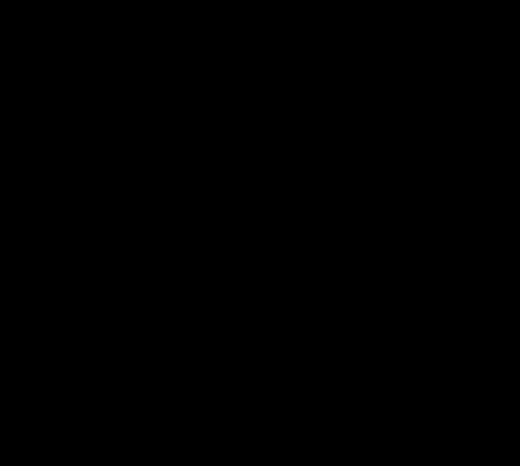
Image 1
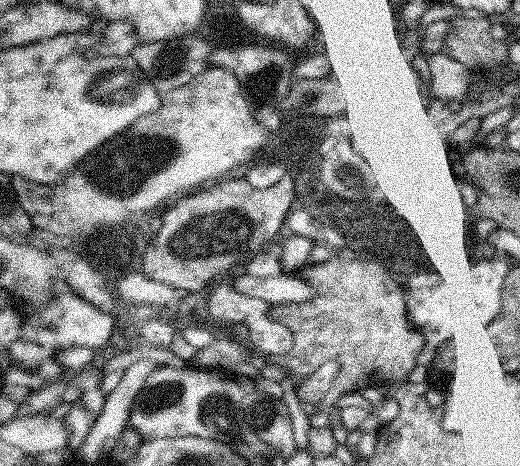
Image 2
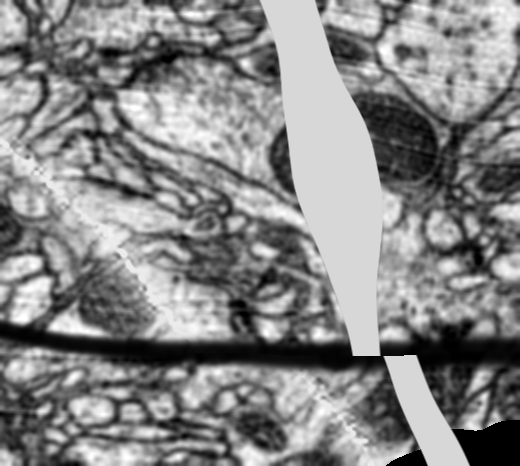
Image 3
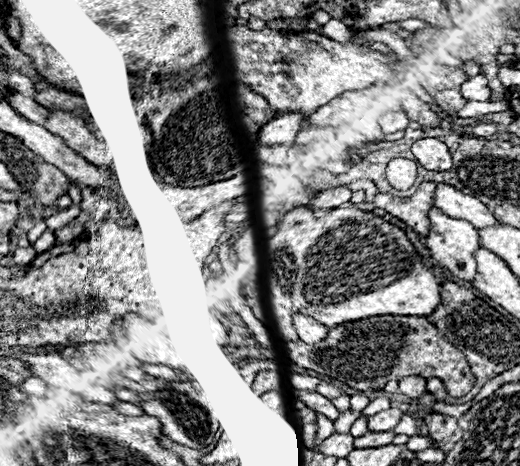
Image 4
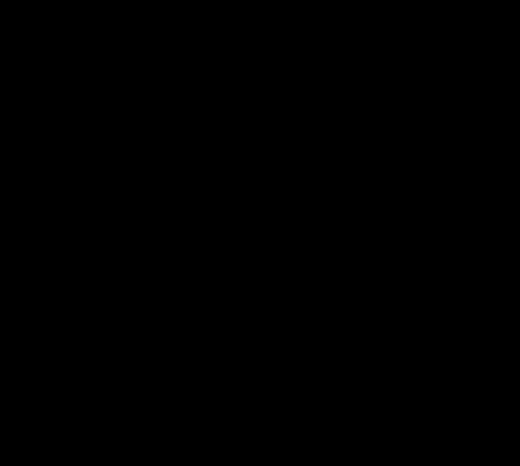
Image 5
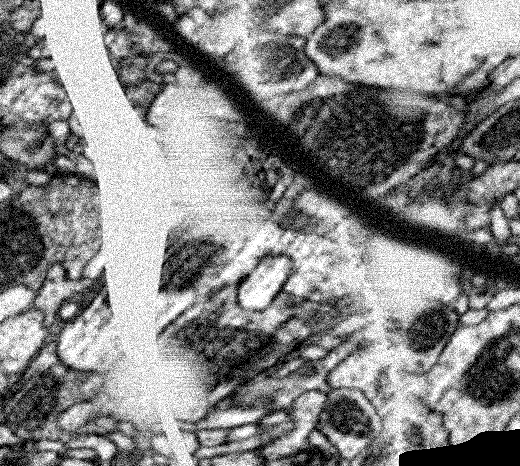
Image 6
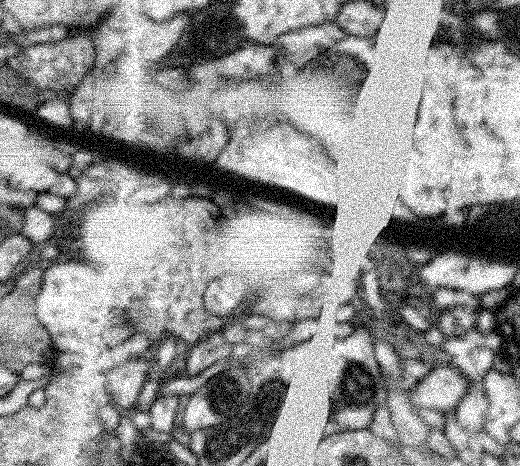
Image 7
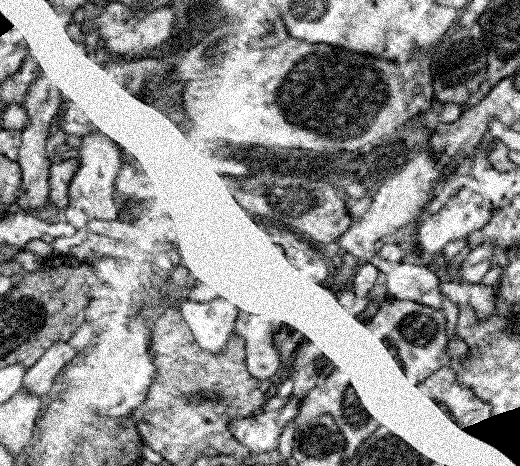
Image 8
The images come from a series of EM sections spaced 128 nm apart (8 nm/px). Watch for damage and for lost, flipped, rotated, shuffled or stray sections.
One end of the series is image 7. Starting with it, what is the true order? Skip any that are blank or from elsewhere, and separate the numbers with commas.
7, 2, 8, 6, 3, 4

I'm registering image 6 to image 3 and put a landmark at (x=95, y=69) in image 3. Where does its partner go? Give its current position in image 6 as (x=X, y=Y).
(x=141, y=62)

